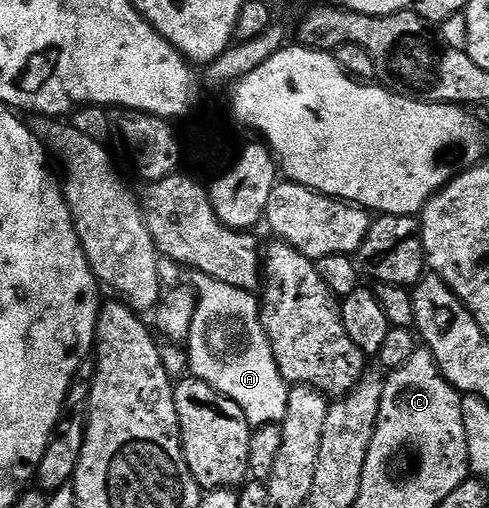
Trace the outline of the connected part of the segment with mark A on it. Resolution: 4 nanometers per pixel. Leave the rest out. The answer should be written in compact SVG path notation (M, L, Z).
M195 272L189 280L198 298L196 314L191 324L190 336L187 341L188 369L192 377L211 384L223 396L235 400L239 408L243 408L245 419L250 427L275 426L281 424L287 413L290 383L279 372L279 364L275 364L275 356L270 340L266 336L260 320L260 301L249 290L234 288L231 284L215 280L206 274Z

